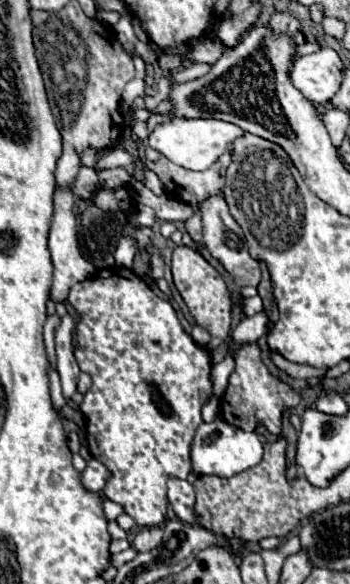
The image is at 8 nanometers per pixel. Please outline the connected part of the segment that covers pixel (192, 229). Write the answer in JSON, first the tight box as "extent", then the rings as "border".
{"extent":[185,213,201,243],"border":[[[195,213],[191,219],[187,219],[185,225],[187,225],[187,233],[193,237],[193,241],[201,243],[201,217],[199,217],[199,213]]]}

